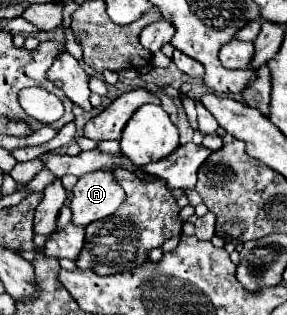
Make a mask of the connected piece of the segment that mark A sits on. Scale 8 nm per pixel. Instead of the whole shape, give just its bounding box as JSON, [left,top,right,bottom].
[70,170,126,226]

